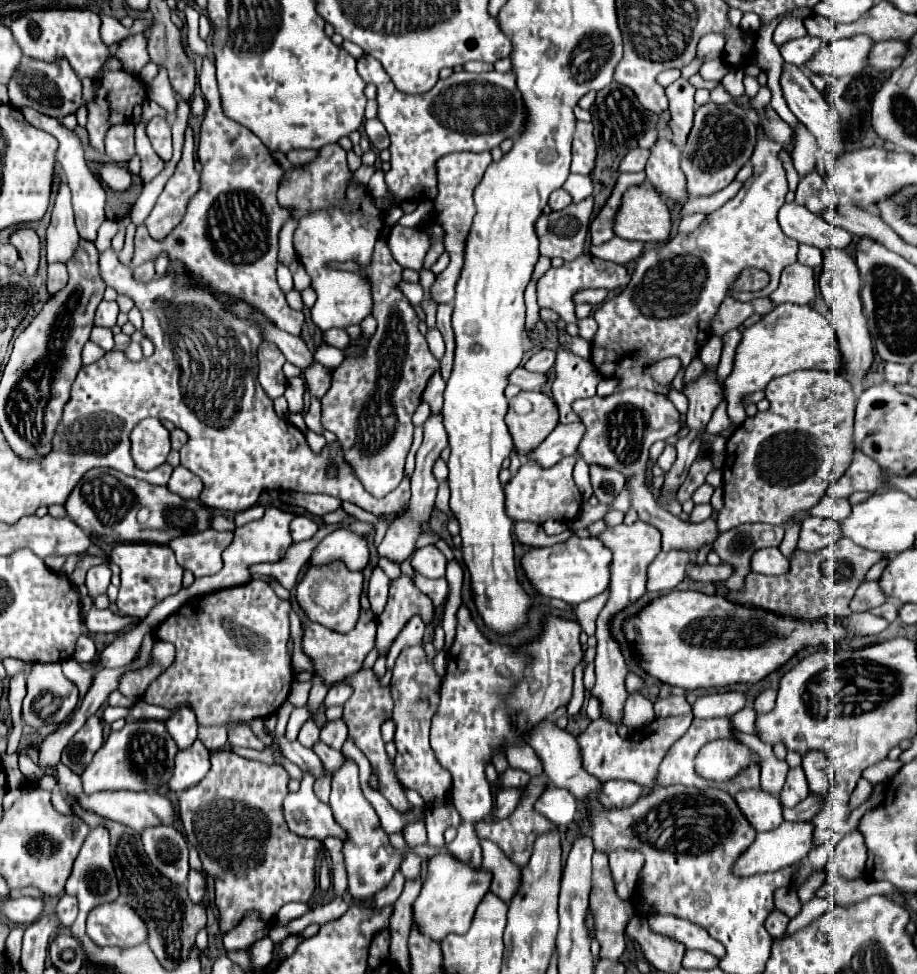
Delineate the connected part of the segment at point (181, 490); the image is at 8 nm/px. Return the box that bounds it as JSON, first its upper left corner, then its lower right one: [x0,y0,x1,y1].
[167,466,201,500]

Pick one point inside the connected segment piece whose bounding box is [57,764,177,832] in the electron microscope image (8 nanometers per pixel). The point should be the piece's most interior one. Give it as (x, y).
(137, 810)

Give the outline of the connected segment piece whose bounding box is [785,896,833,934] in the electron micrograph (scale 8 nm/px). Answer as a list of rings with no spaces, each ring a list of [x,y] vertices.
[[[813,898],[811,902],[807,902],[805,904],[805,908],[801,910],[801,916],[799,918],[793,918],[791,922],[789,922],[789,928],[787,928],[787,932],[785,934],[793,934],[793,930],[799,930],[801,926],[805,926],[805,924],[809,924],[813,918],[817,918],[817,916],[821,916],[821,914],[825,914],[825,910],[829,910],[829,906],[831,906],[831,902],[833,900],[829,898]]]

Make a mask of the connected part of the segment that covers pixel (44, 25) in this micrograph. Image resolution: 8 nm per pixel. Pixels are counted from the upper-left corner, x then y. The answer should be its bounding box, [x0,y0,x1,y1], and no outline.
[11,8,109,76]

